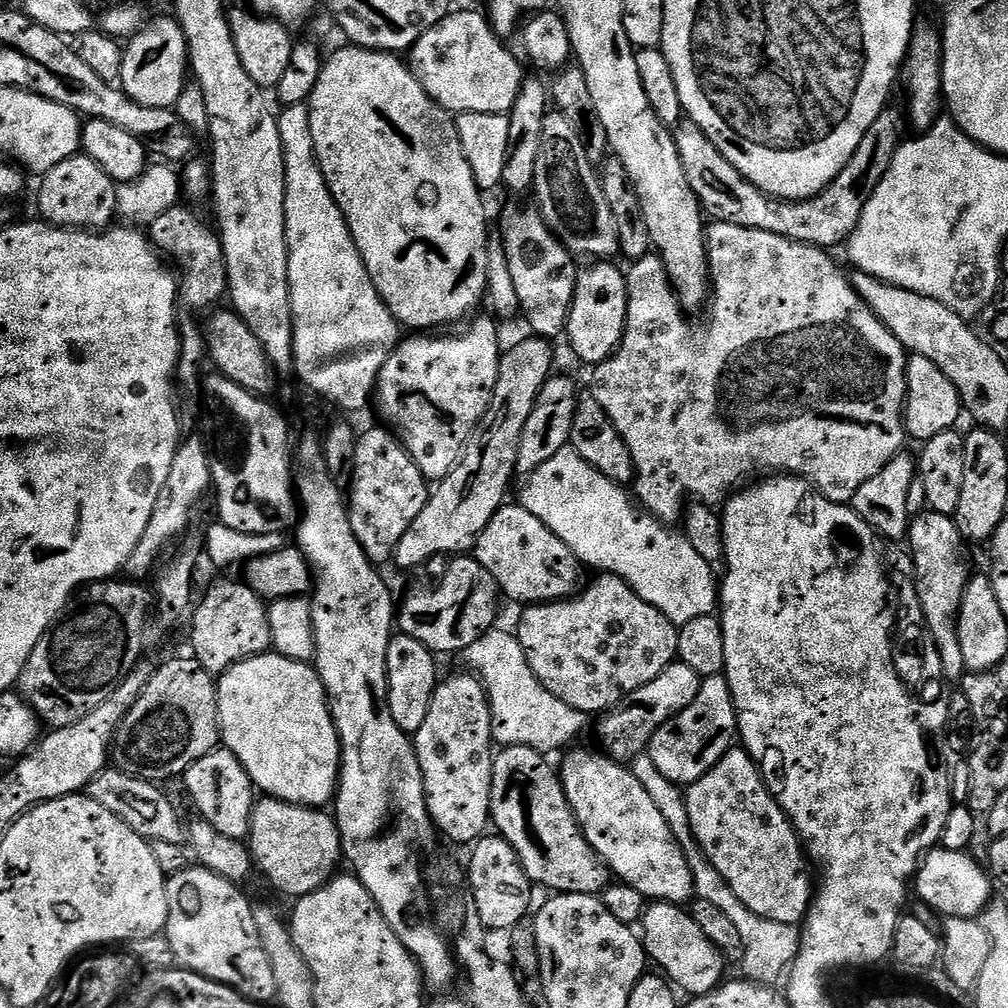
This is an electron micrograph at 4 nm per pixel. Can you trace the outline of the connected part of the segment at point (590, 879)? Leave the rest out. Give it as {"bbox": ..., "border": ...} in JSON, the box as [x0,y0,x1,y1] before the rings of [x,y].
{"bbox":[490,746,610,896],"border":[[[526,746],[501,747],[492,761],[492,789],[490,790],[491,823],[495,831],[518,854],[522,870],[526,870],[533,885],[549,888],[552,894],[586,894],[600,896],[610,883],[608,865],[594,849],[580,829],[580,823],[572,813],[570,802],[564,793],[560,773],[548,765],[549,757],[543,752],[535,752]]]}

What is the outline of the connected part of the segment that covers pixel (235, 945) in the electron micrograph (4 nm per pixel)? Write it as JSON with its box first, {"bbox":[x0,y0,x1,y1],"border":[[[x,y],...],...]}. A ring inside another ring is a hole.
{"bbox":[163,866,275,1002],"border":[[[189,866],[180,872],[171,873],[167,881],[168,921],[163,935],[167,936],[177,961],[192,972],[230,986],[253,1002],[275,1001],[274,970],[270,970],[270,958],[266,958],[266,950],[262,950],[262,942],[258,938],[258,926],[254,926],[253,901],[244,897],[240,889],[243,887],[199,866]]]}

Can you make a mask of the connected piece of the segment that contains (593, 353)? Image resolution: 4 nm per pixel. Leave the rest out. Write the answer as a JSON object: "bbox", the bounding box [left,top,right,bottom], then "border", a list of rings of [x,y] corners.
{"bbox":[566,262,628,366],"border":[[[592,262],[589,268],[581,267],[576,277],[574,302],[570,306],[566,341],[572,352],[587,366],[606,362],[616,353],[622,342],[628,313],[628,278],[612,262]]]}

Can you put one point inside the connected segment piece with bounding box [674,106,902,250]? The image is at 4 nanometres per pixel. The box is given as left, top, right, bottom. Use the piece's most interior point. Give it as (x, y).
(829, 218)

